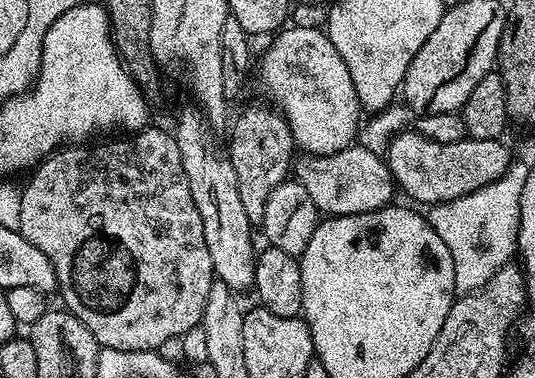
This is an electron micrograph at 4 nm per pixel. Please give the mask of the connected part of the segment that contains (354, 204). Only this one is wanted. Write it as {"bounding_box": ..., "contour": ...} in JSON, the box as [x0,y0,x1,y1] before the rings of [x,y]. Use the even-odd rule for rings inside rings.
{"bounding_box":[292,145,396,216],"contour":[[[361,145],[334,151],[331,155],[306,155],[295,162],[292,175],[308,191],[308,196],[323,216],[359,215],[378,211],[387,206],[396,195],[396,184],[385,158],[379,152]]]}

